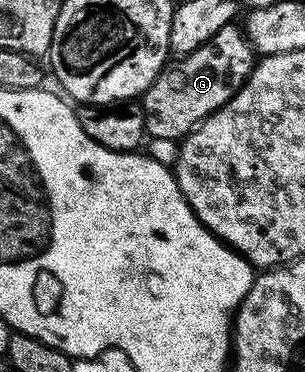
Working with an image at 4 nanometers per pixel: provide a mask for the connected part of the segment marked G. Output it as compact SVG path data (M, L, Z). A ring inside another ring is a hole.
M235 23L220 27L208 43L171 60L166 68L158 72L158 78L140 98L147 138L181 142L200 122L208 119L208 115L224 107L224 103L240 91L256 64L255 46L250 44L249 36L240 25Z

